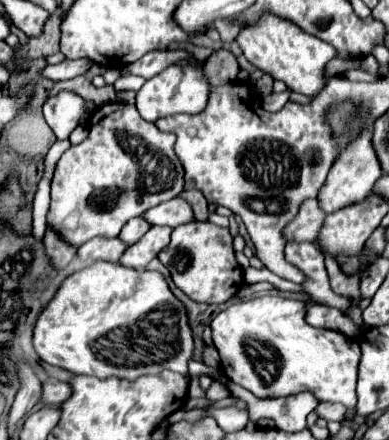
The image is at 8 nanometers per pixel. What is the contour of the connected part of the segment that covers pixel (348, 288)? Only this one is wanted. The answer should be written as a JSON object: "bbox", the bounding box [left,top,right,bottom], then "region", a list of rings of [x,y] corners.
{"bbox":[324,254,360,300],"region":[[[324,254],[326,271],[329,277],[331,289],[338,295],[348,297],[353,300],[360,300],[360,280],[351,282],[350,277],[344,274],[336,259],[330,254]]]}

